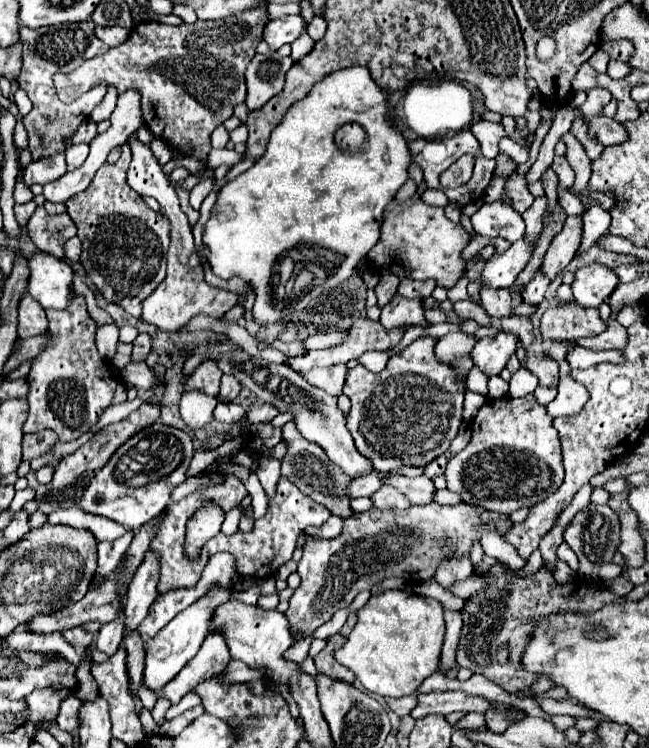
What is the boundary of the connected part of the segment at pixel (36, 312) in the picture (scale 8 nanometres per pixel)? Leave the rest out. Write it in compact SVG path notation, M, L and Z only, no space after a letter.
M24 293L18 303L18 337L44 335L46 331L48 331L48 319L44 309L36 299L30 299L30 295Z

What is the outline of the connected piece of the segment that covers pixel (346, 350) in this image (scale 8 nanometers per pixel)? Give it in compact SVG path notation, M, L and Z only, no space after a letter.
M366 317L356 319L352 329L348 331L348 339L344 345L324 349L324 351L308 351L302 357L288 359L290 367L294 371L308 371L316 365L320 367L330 367L338 363L348 363L350 359L358 359L366 351L386 351L392 349L394 345L400 343L402 339L402 329L392 329L386 331L380 321L370 321Z

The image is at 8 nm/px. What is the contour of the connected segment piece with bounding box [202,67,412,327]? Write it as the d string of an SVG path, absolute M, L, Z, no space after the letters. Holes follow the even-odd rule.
M350 67L326 75L318 85L314 85L306 99L290 107L282 123L272 131L266 153L248 171L226 183L218 193L216 209L212 207L210 219L202 229L202 245L206 247L206 259L212 273L222 279L240 277L252 285L256 295L252 317L262 327L272 325L270 279L278 257L300 243L312 243L334 251L340 257L340 265L336 273L326 279L326 289L338 287L352 275L358 261L364 259L366 253L378 243L384 207L408 179L410 159L406 139L388 117L386 91L376 87L368 69ZM351 123L358 123L363 128L366 142L361 149L342 150L335 142L335 135L342 125Z

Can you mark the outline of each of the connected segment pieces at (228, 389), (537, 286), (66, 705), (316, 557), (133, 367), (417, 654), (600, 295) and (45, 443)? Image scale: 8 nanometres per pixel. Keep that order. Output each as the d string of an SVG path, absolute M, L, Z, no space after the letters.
M222 375L222 385L220 385L220 395L224 401L234 401L234 397L240 391L240 383L238 379L234 379L232 375Z
M536 273L536 275L532 277L532 281L526 285L524 293L522 293L524 303L530 303L530 297L534 297L534 299L544 297L544 291L546 291L548 283L550 283L550 279L546 279L544 275L538 275L538 273Z
M68 695L60 703L60 711L58 711L56 723L60 727L70 727L70 731L78 729L78 709L80 709L80 699L76 695Z
M428 503L428 505L412 505L408 509L370 509L366 513L356 513L354 517L344 519L342 535L336 539L324 539L324 541L306 541L304 555L298 563L298 575L302 577L300 587L294 589L294 595L286 609L286 619L290 623L292 639L298 637L312 637L312 633L324 625L338 609L350 607L354 597L370 589L374 583L378 583L384 577L402 577L404 581L412 579L430 579L434 577L434 571L440 563L440 559L450 557L454 553L458 555L470 555L470 547L474 541L480 541L480 535L484 531L498 529L502 535L512 527L506 515L490 513L490 511L478 511L476 507L468 503L460 505L440 505L440 503Z
M144 361L130 363L128 367L124 367L122 379L136 389L148 389L150 391L156 385L156 375L150 371L150 367Z
M388 589L372 595L356 615L358 621L346 643L334 651L334 659L348 667L366 691L382 697L404 697L416 693L420 683L438 671L444 639L444 611L436 599Z
M592 263L580 267L576 271L576 279L572 283L572 293L578 305L582 307L600 307L604 301L610 299L612 291L618 285L618 275L608 269L606 265Z
M40 431L40 433L32 433L32 435L24 435L24 459L32 461L38 455L44 455L46 451L50 451L50 447L58 441L54 431Z

